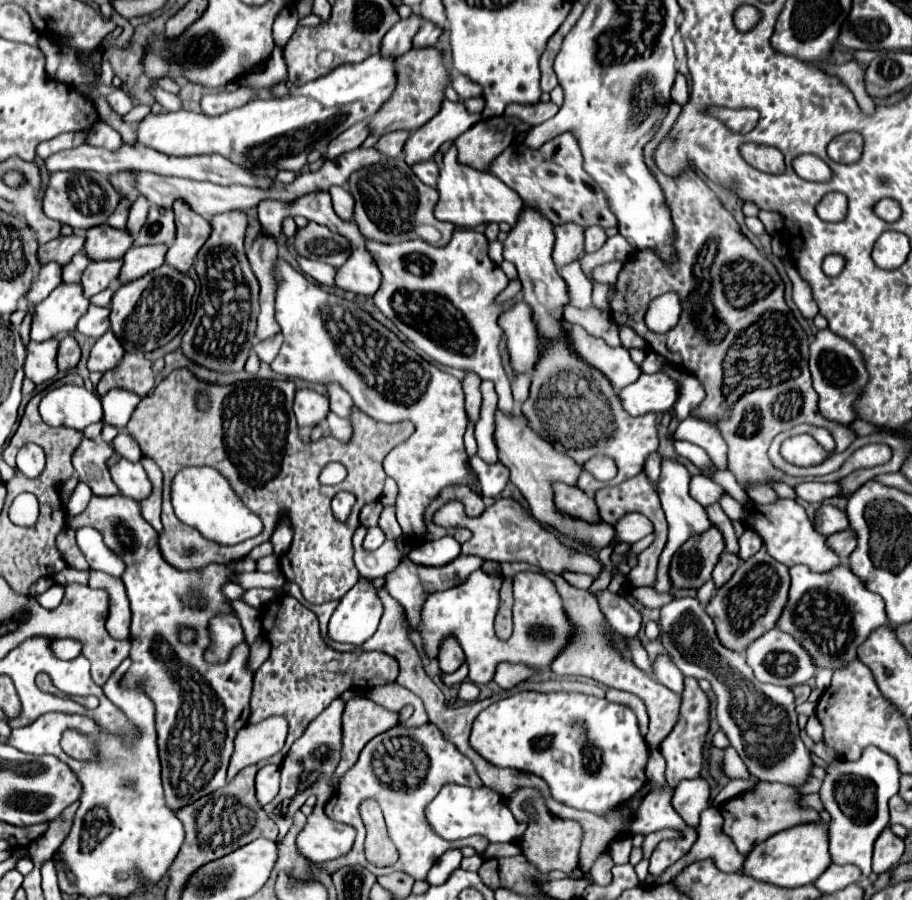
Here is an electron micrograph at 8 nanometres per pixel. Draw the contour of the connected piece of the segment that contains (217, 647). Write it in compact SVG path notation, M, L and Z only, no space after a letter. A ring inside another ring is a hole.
M236 611L230 613L218 613L208 623L210 631L210 647L206 649L204 657L210 663L224 663L232 649L244 641L244 629L240 625L240 619Z

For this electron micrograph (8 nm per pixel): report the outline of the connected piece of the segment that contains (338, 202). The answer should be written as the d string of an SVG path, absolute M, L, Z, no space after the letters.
M330 187L330 197L332 197L334 213L340 215L342 221L352 221L354 197L344 187Z

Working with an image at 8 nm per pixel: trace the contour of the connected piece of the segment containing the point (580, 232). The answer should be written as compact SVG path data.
M574 223L556 225L556 243L554 243L554 263L558 267L564 267L572 261L576 261L584 253L584 229Z

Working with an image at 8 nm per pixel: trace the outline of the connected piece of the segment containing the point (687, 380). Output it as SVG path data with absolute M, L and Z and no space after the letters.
M664 365L664 367L662 367L662 373L664 373L664 375L670 375L670 379L674 379L674 381L680 385L680 389L678 389L678 399L676 399L672 411L674 411L674 415L678 417L678 421L684 421L684 419L690 415L690 411L692 411L696 405L700 405L700 401L704 399L704 395L706 395L706 393L704 393L704 387L698 383L696 377L692 377L690 373L682 371L680 367Z

